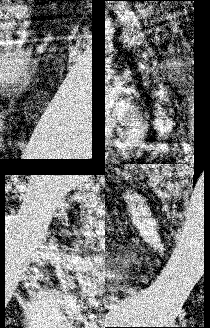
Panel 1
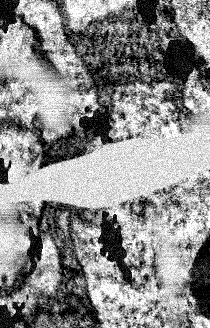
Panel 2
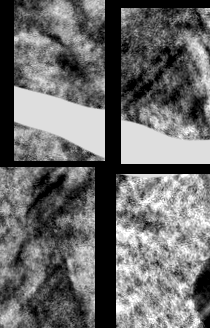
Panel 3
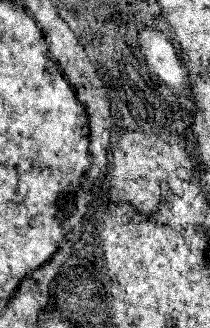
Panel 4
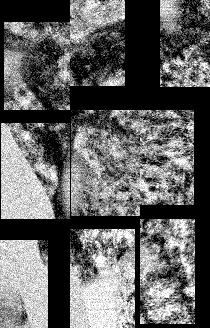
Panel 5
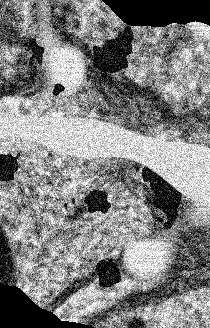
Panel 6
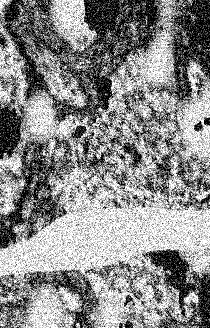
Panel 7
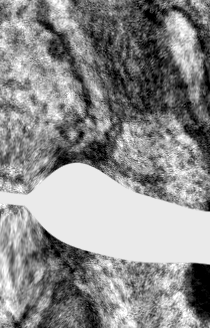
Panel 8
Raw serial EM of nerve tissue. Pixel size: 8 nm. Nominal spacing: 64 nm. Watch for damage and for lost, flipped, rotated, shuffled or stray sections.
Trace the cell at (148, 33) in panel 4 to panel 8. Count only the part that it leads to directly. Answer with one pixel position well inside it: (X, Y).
(183, 38)

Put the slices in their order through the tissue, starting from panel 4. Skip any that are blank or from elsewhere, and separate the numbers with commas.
4, 1, 8, 3, 2, 6, 7, 5

